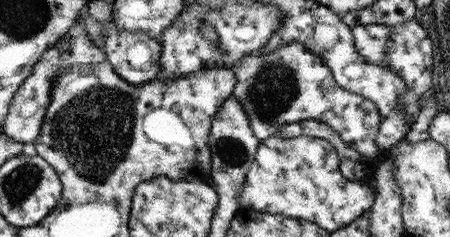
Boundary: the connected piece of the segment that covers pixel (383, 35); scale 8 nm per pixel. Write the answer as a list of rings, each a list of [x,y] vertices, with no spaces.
[[[358,25],[353,28],[356,48],[368,63],[383,64],[391,30],[384,25]]]

